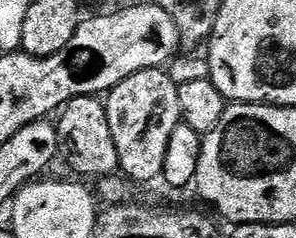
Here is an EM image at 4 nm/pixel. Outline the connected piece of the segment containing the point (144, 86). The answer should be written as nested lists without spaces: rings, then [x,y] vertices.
[[[158,67],[139,71],[106,95],[106,117],[114,136],[114,149],[118,149],[120,171],[133,184],[152,183],[163,176],[170,137],[182,121],[178,105],[180,88],[177,80],[172,80],[166,72]]]

